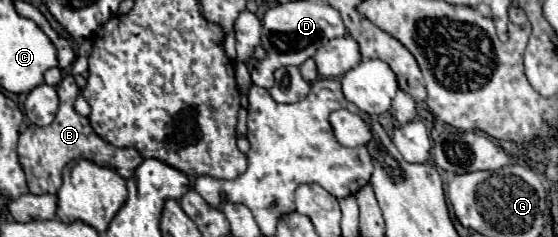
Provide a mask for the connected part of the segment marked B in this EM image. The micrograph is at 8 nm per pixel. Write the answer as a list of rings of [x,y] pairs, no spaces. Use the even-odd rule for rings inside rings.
[[[66,73],[62,77],[56,91],[60,95],[60,109],[58,109],[56,119],[48,127],[28,125],[26,131],[20,133],[18,155],[20,155],[20,163],[24,167],[24,173],[26,173],[30,193],[34,193],[34,195],[58,193],[58,189],[62,185],[62,169],[74,159],[88,159],[96,165],[118,171],[118,175],[124,179],[130,179],[134,175],[136,167],[144,161],[142,155],[136,149],[120,149],[120,147],[112,147],[110,143],[102,141],[90,127],[88,117],[82,117],[74,111],[74,99],[78,95],[78,85],[70,73]]]

